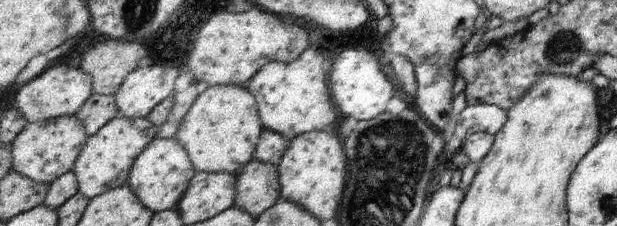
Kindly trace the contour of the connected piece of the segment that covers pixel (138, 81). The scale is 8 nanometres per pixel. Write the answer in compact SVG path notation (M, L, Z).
M154 64L137 68L130 73L115 95L121 115L131 119L149 118L149 121L158 127L165 125L175 105L173 91L175 91L175 81L181 72L181 69L168 67L166 64L163 68Z

